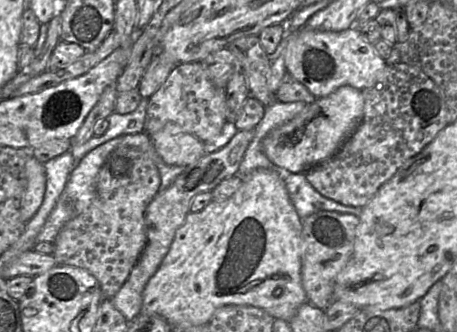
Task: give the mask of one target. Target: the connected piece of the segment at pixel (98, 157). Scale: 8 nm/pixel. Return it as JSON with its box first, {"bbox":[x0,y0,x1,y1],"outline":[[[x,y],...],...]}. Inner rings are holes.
{"bbox":[36,132,184,244],"outline":[[[141,132],[133,135],[123,135],[114,138],[112,140],[109,140],[99,145],[98,147],[94,148],[93,150],[89,151],[82,158],[79,164],[74,167],[74,169],[70,173],[70,176],[67,180],[67,183],[62,193],[60,194],[57,200],[54,209],[52,210],[45,224],[43,225],[42,229],[36,236],[36,243],[49,242],[53,244],[57,234],[59,233],[61,228],[66,224],[66,222],[77,217],[90,206],[90,204],[92,203],[96,195],[99,171],[103,166],[107,156],[115,149],[123,146],[136,148],[146,153],[150,157],[150,159],[154,162],[154,164],[157,166],[159,171],[159,175],[161,179],[159,191],[165,190],[170,185],[172,185],[173,182],[176,180],[176,178],[183,172],[184,167],[176,166],[176,165],[167,165],[163,161],[161,156],[156,151],[152,141],[150,140],[149,135],[147,135],[145,132]]]}

